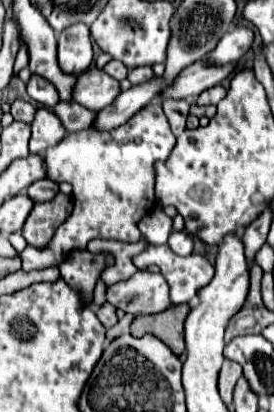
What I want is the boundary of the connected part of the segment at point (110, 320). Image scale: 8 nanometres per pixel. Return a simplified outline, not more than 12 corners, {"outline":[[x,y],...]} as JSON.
{"outline":[[104,304],[96,312],[98,320],[112,328],[118,324],[116,308]]}

